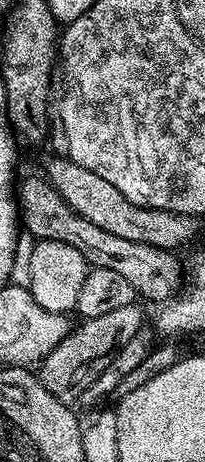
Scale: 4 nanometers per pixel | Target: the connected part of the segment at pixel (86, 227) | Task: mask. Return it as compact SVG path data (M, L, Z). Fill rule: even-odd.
M45 177L26 178L23 182L21 179L16 186L16 201L18 203L20 222L25 233L27 230L28 233L35 234L33 237L38 240L60 240L64 244L72 244L72 248L76 248L76 252L80 252L80 256L84 256L84 260L91 267L108 268L111 272L124 276L124 280L128 280L128 284L132 284L135 295L139 299L147 298L148 301L154 302L153 304L161 304L169 302L175 294L183 289L182 262L177 258L177 253L161 250L136 240L124 240L121 236L115 236L104 228L96 228L96 224L84 220L84 216L80 216L80 212L76 212L67 204L60 196L60 192L56 192L56 188L52 183L47 182Z

